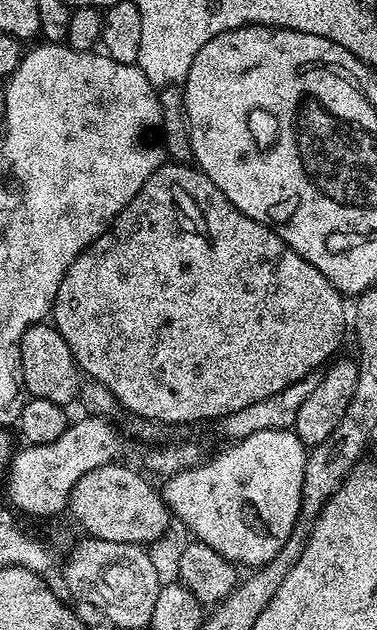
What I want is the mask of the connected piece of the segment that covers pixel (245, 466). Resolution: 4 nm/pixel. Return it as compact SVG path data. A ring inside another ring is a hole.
M283 429L282 431L258 431L258 435L250 435L246 439L229 444L228 449L221 451L217 457L205 460L199 465L195 465L192 469L183 469L180 473L173 473L167 478L168 481L162 485L162 496L165 505L168 506L169 514L173 518L176 517L189 529L195 540L206 543L210 547L214 547L214 551L218 551L218 555L222 555L235 563L237 566L253 565L259 567L264 565L270 559L274 559L274 555L278 555L278 551L282 551L282 543L286 543L286 539L290 539L292 528L296 522L296 516L300 514L300 496L302 495L302 471L304 470L304 459L306 456L306 446L298 439L298 435L292 429Z

